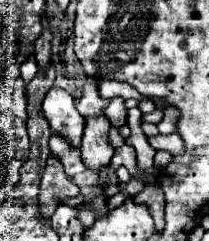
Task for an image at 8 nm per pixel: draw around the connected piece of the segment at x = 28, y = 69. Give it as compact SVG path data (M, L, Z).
M34 53L28 55L28 59L22 63L20 71L22 71L22 79L24 79L26 83L30 81L30 77L36 75L36 71L38 71L38 63L36 63L36 59L34 59Z

